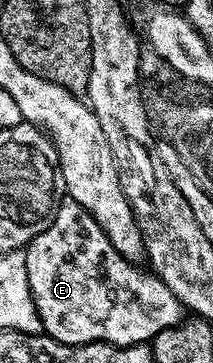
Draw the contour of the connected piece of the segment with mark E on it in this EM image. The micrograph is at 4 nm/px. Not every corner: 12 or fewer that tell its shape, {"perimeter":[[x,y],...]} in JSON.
{"perimeter":[[66,200],[25,247],[47,338],[149,343],[184,307]]}

